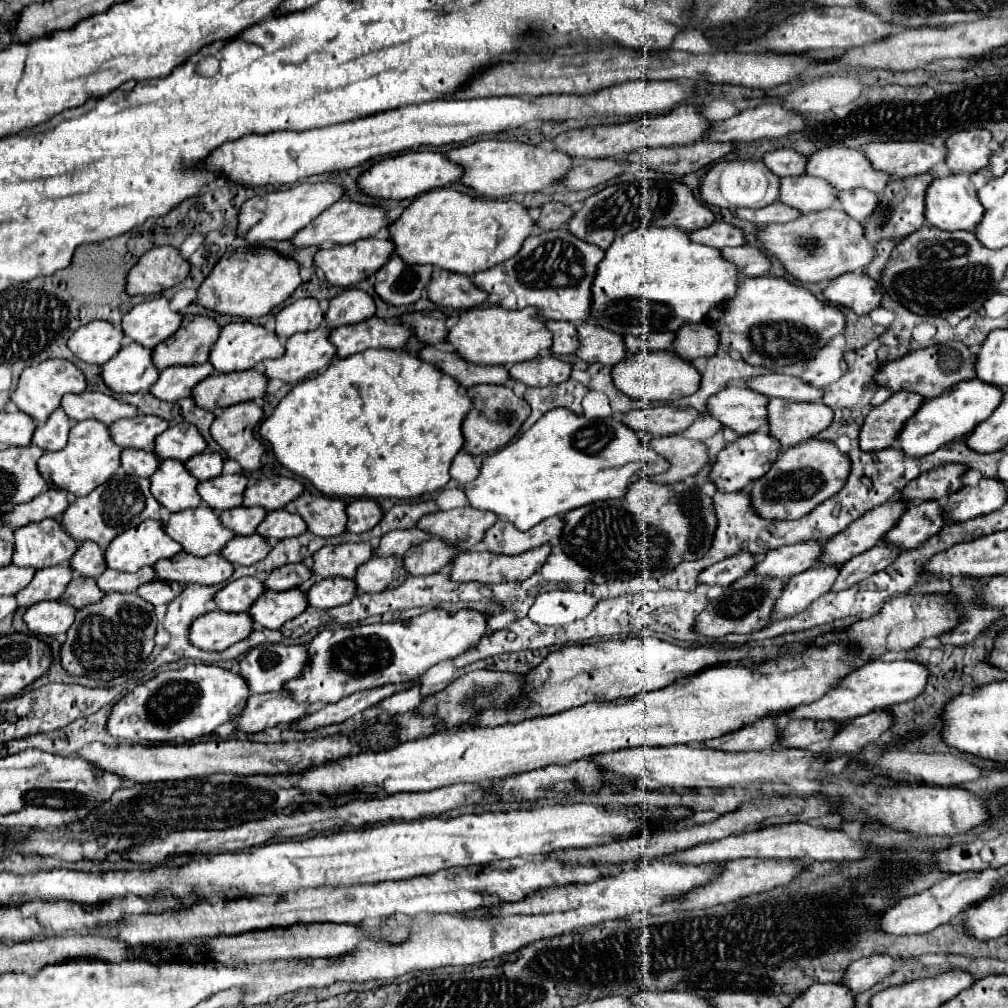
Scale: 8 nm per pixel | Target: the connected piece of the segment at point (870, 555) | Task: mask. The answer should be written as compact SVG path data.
M879 542L877 546L873 546L871 550L853 556L849 562L845 562L839 568L839 578L835 580L831 592L841 592L851 588L853 584L869 578L871 574L883 570L887 564L891 564L897 556L899 556L899 548L895 546L887 546L883 542Z

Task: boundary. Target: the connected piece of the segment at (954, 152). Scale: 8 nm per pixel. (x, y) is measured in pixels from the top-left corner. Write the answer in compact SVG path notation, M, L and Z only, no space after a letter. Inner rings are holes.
M959 130L953 132L947 142L947 166L951 172L973 174L989 164L991 134L987 130Z

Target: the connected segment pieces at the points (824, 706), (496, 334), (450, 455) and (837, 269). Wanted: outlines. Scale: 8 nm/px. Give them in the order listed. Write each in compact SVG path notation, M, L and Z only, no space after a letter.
M871 660L857 670L853 670L839 686L835 686L829 694L825 694L821 700L811 702L807 706L797 706L795 710L787 712L791 718L813 718L813 720L835 720L845 722L857 716L863 716L867 712L889 708L907 700L915 700L919 694L923 694L925 684L929 678L929 670L915 662L915 660Z
M485 306L461 312L457 324L449 328L447 342L455 352L477 366L511 366L515 362L533 360L539 350L551 346L551 332L545 328L545 320L533 310L505 310L501 306Z
M371 348L365 352L353 354L349 358L335 358L325 372L317 374L311 380L303 380L303 382L295 384L291 388L291 392L277 404L273 414L261 422L259 434L265 442L269 442L271 450L275 454L275 460L283 468L291 470L297 476L307 478L321 494L325 494L329 498L397 498L397 500L409 500L409 498L417 498L417 496L427 494L427 492L441 490L449 482L449 478L451 478L449 466L451 466L455 454L463 446L461 422L469 410L471 410L471 402L469 402L467 394L463 392L463 388L459 388L459 384L453 378L447 378L447 374L435 370L435 366L419 360L415 354L409 354L405 350Z
M827 208L827 210L819 210L819 212L811 212L811 214L801 214L797 220L785 222L785 224L771 224L771 226L761 226L757 230L757 240L759 240L759 248L765 250L767 256L779 260L787 272L787 276L795 278L801 284L807 282L829 282L845 272L855 272L865 268L871 260L873 260L873 246L867 242L865 234L863 234L863 226L859 222L855 222L851 216L847 216L843 210L839 208Z

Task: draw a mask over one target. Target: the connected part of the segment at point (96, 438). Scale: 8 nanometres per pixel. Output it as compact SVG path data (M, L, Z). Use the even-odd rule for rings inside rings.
M83 420L71 426L69 442L63 450L45 452L39 458L37 470L43 474L43 478L47 478L47 484L51 488L65 490L73 496L87 496L91 490L113 476L113 472L119 468L119 454L121 448L111 440L107 426L97 420Z

